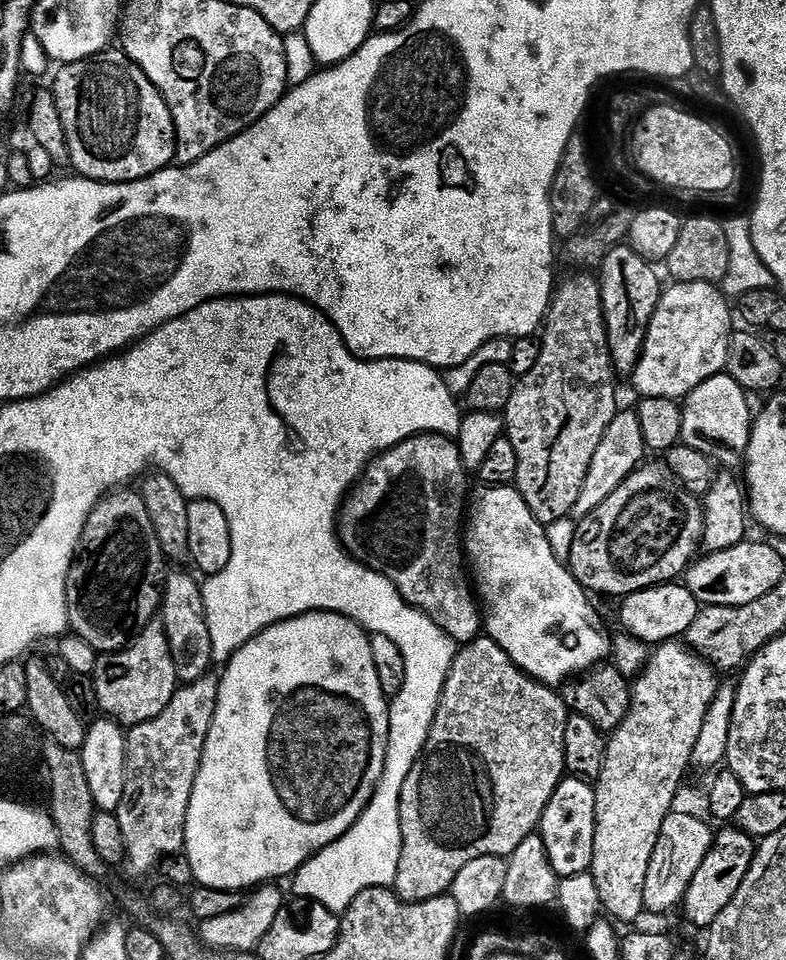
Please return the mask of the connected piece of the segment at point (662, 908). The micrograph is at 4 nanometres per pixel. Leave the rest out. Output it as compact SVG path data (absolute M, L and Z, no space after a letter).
M669 812L666 822L662 822L662 830L650 858L650 870L646 870L645 913L668 912L683 901L694 874L698 874L698 866L702 866L706 854L712 848L713 839L714 828L706 821L688 812Z

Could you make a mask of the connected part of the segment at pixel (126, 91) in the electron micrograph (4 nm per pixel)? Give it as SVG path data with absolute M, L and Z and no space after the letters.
M123 50L100 52L57 69L50 91L62 116L77 177L125 184L161 172L175 161L176 131L164 95Z

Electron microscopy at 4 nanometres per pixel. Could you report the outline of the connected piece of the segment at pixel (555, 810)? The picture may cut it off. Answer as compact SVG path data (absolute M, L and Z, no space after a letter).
M565 775L554 790L540 819L538 835L546 846L546 858L558 878L588 872L594 856L594 826L596 825L596 790L579 776Z

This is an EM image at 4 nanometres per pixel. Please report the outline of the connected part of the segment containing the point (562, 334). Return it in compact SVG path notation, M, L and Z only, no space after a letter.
M592 274L580 275L584 276L568 276L555 285L546 313L544 337L538 340L538 360L528 374L515 381L510 402L502 413L507 438L514 442L514 451L518 454L514 487L522 494L526 506L530 506L534 518L545 526L572 516L572 504L578 502L578 490L582 489L594 450L618 411L618 374L612 366L604 307L600 301L600 281Z

